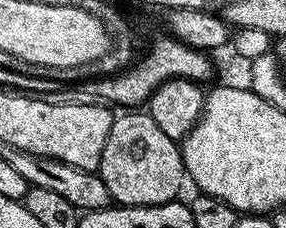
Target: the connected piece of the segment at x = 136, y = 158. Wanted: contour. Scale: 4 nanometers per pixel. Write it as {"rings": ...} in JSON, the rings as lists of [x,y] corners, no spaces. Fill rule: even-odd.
{"rings":[[[121,112],[114,117],[107,144],[103,144],[99,173],[103,184],[107,184],[110,199],[123,206],[158,206],[172,202],[180,195],[177,193],[181,185],[187,182],[181,146],[155,124],[148,112]]]}

